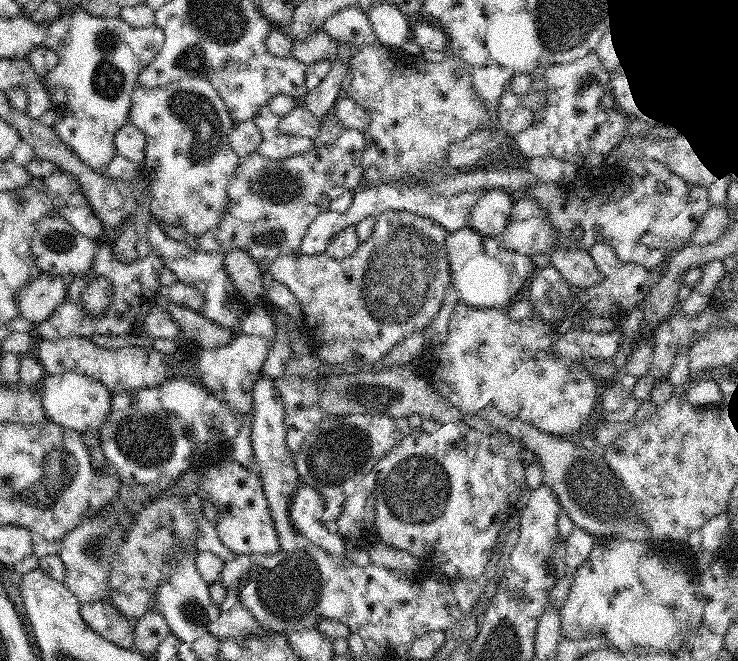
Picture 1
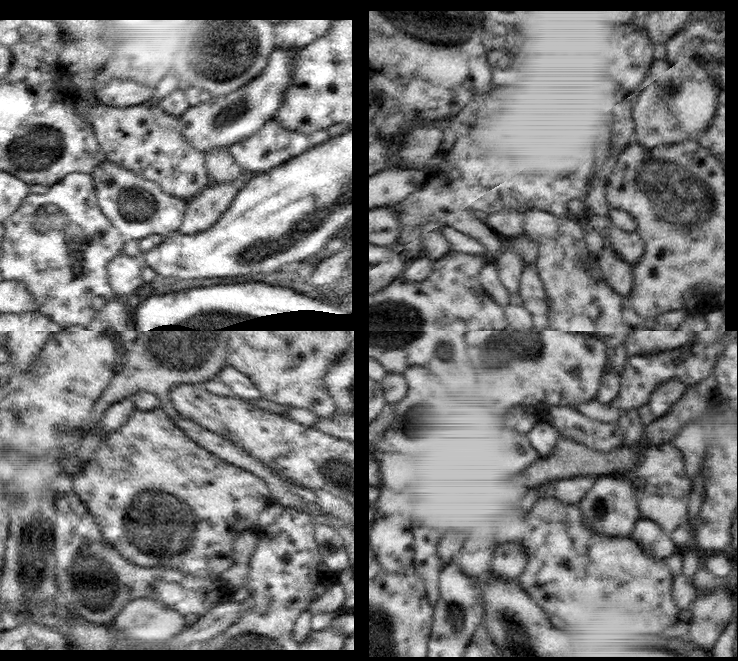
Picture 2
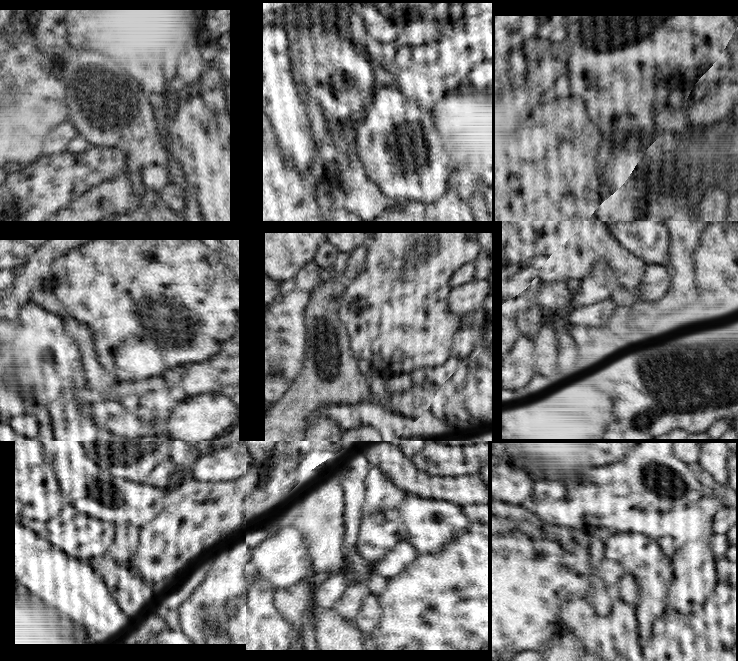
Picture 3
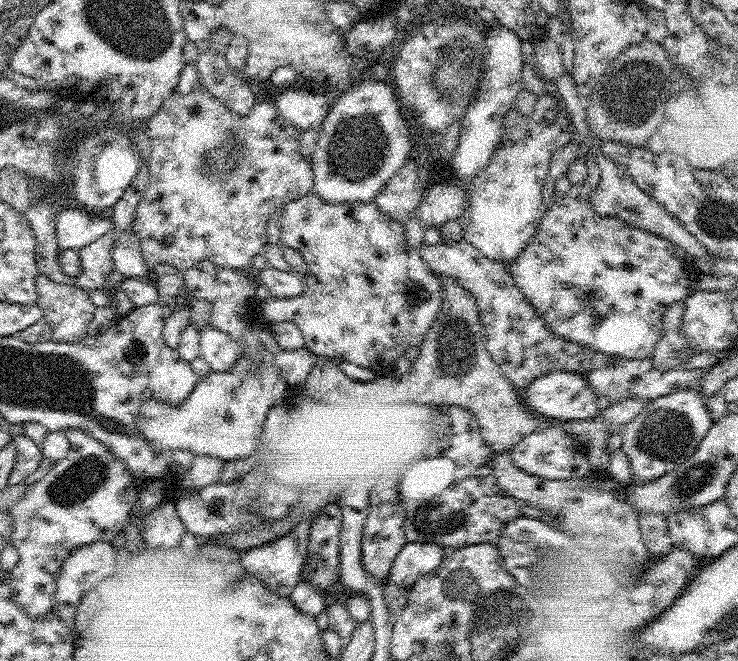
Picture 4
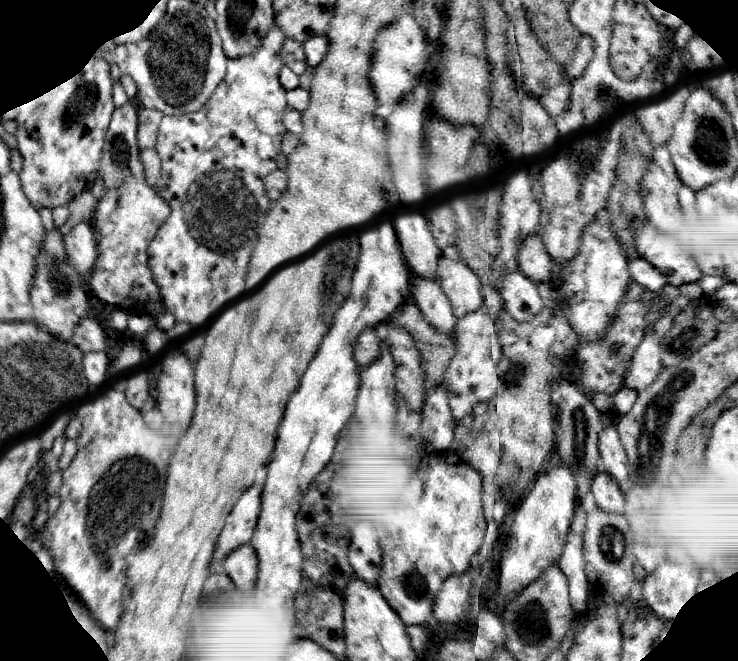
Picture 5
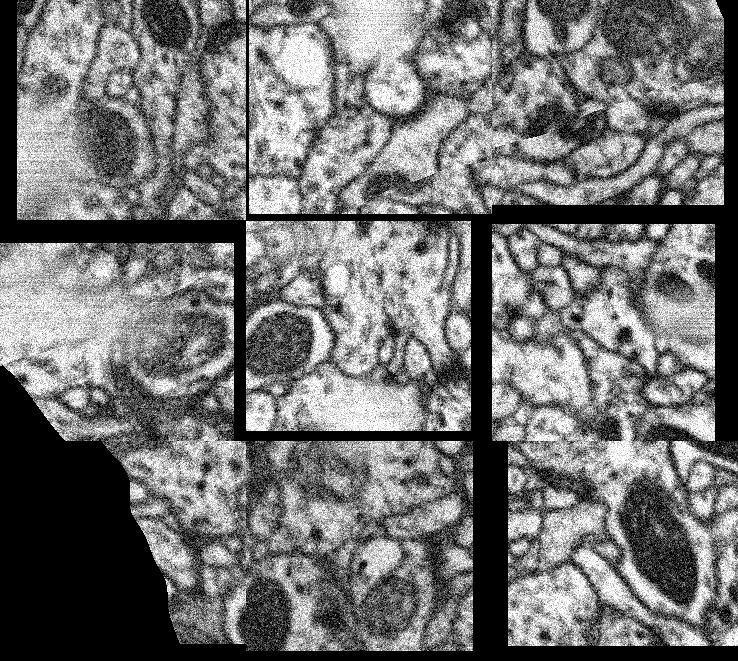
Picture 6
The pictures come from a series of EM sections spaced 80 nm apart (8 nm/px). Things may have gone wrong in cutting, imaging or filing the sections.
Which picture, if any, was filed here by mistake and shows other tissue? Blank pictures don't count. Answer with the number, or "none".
5

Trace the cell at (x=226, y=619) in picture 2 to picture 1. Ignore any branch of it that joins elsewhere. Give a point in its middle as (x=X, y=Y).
(x=280, y=480)

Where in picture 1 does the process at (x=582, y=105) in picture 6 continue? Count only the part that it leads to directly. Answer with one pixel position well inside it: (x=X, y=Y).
(x=79, y=404)

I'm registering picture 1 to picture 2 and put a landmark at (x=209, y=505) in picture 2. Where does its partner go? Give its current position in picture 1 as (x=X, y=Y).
(x=445, y=530)

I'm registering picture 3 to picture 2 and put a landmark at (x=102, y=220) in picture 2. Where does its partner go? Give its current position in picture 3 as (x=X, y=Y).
(x=199, y=590)

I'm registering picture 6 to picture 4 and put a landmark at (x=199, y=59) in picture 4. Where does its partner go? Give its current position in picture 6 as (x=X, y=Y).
(x=266, y=535)

